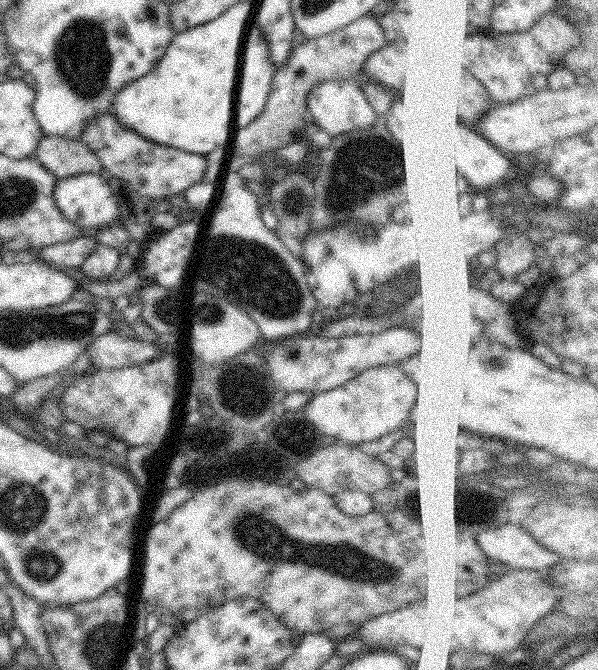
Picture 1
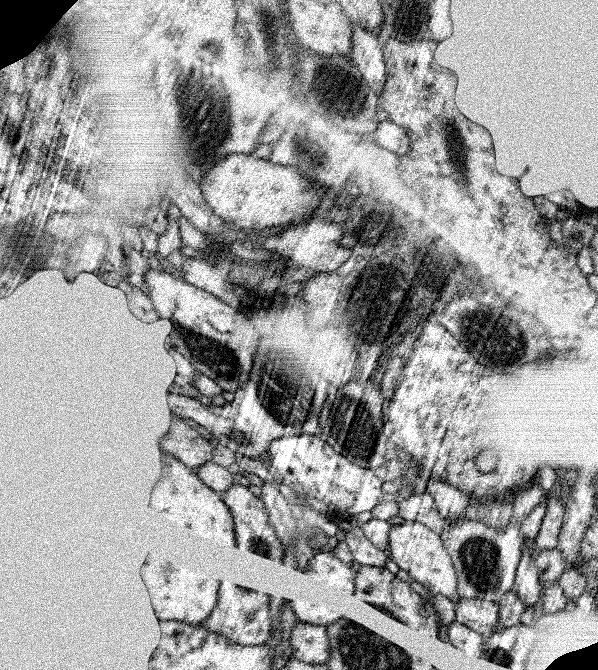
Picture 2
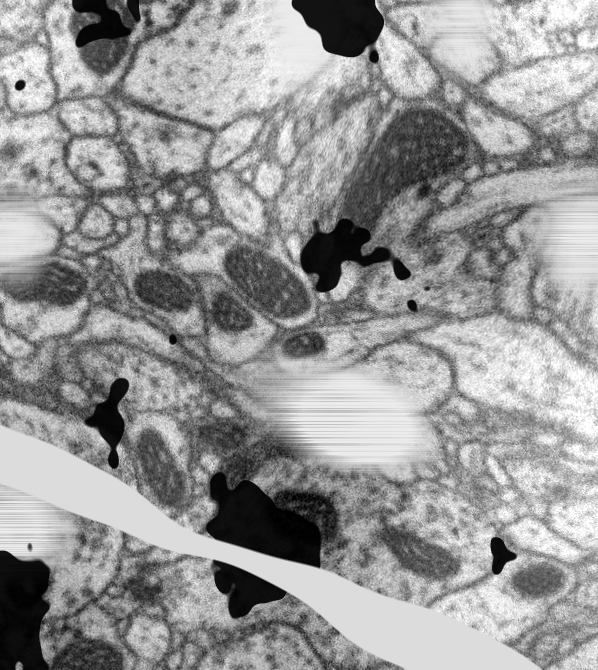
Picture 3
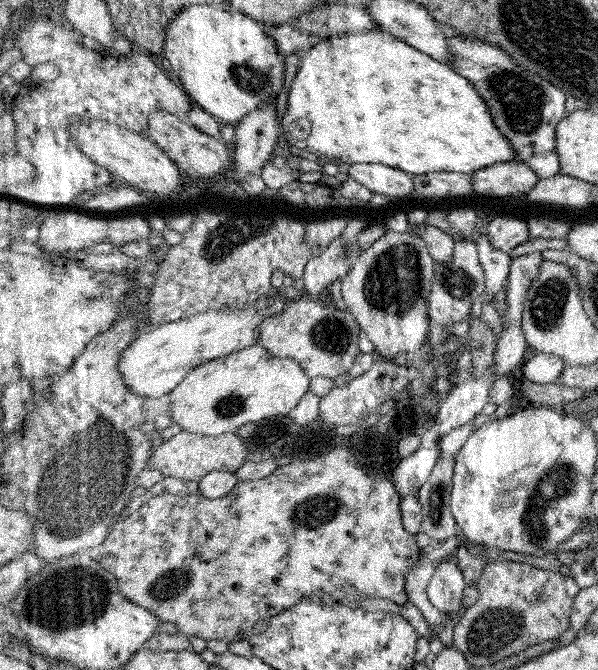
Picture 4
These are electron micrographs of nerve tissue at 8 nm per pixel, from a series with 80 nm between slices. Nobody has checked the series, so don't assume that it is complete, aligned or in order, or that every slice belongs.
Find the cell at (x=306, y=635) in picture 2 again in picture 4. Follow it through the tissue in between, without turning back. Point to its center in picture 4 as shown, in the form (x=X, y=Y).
(x=512, y=180)

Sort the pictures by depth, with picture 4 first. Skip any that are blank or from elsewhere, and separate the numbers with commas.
4, 3, 1, 2

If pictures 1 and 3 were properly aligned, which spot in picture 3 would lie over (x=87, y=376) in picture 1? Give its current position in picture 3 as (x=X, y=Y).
(x=80, y=336)

